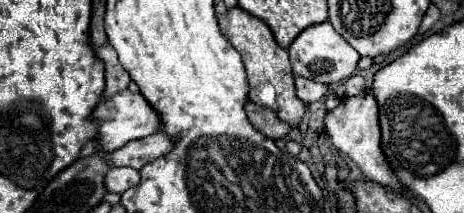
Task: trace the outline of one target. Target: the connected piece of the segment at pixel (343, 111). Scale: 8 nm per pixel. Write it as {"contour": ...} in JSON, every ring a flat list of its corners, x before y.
{"contour":[[361,92,359,96,351,96,351,98,343,98,341,104,327,112,325,116,325,130,331,136,331,142,335,144,335,148,349,156,361,170,363,174,373,180,379,182,383,186,389,186,397,192,405,192,405,186,397,180,397,176,393,174,389,162,385,160,385,154,381,152,381,126,379,126,379,108,377,108,377,100,373,96,373,92]]}

